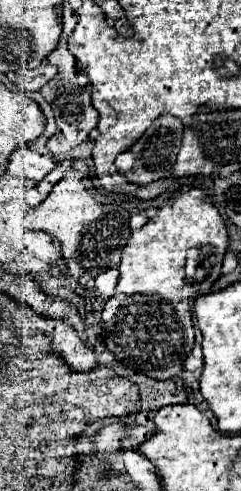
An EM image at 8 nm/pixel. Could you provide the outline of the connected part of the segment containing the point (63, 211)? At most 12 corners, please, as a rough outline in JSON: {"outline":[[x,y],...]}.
{"outline":[[68,171],[26,215],[62,243],[68,275],[120,265],[128,211]]}

